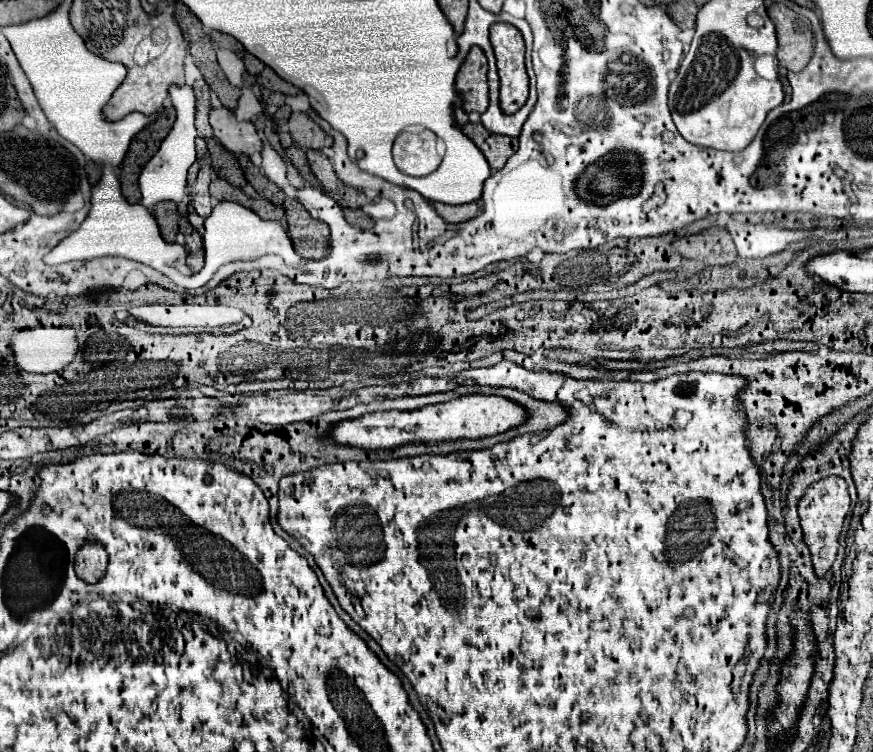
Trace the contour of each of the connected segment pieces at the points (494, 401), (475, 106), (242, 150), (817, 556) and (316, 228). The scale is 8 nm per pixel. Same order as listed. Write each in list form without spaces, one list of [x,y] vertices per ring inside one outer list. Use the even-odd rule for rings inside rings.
[[[460,396],[456,400],[436,404],[432,408],[422,408],[420,412],[374,412],[356,420],[340,422],[332,428],[332,436],[340,440],[340,444],[352,444],[364,450],[376,448],[392,448],[392,444],[412,442],[440,442],[440,440],[458,440],[458,438],[484,438],[506,432],[524,420],[524,410],[502,396]]]
[[[474,46],[456,76],[456,90],[462,96],[464,110],[478,114],[488,108],[488,84],[486,80],[480,80],[480,56],[484,54],[480,54],[480,48]]]
[[[212,108],[210,110],[210,126],[214,130],[216,140],[234,156],[250,156],[262,150],[262,140],[256,134],[252,122],[236,120],[234,112],[228,108]]]
[[[838,476],[824,478],[824,480],[818,480],[816,484],[808,486],[806,494],[798,502],[798,516],[800,516],[800,526],[804,532],[804,542],[810,548],[812,562],[814,562],[818,576],[824,576],[824,572],[828,572],[828,568],[832,566],[832,562],[836,558],[838,538],[840,538],[842,524],[844,524],[848,510],[850,510],[848,488],[846,488],[846,482]]]
[[[284,198],[282,208],[286,210],[288,236],[294,244],[294,250],[304,260],[318,260],[328,252],[328,226],[312,220],[302,204],[296,204],[292,198]]]

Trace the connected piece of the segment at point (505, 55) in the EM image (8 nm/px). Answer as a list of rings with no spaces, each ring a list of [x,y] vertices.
[[[494,24],[490,42],[500,76],[500,110],[518,112],[528,100],[528,74],[524,68],[524,40],[520,30],[510,24]]]

